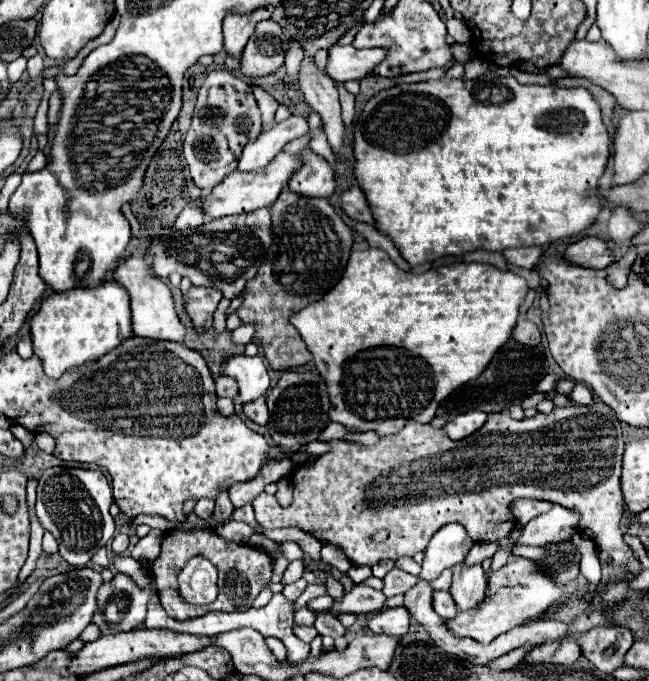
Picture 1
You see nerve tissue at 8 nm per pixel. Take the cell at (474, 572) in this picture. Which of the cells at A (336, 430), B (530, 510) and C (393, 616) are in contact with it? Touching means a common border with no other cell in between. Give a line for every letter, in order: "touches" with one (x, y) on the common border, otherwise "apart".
A: apart
B: apart
C: apart

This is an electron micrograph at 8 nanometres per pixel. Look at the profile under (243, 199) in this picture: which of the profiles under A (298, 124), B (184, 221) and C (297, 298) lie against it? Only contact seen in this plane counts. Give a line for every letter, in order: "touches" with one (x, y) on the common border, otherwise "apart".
A: touches (261, 167)
B: touches (202, 210)
C: touches (278, 196)

